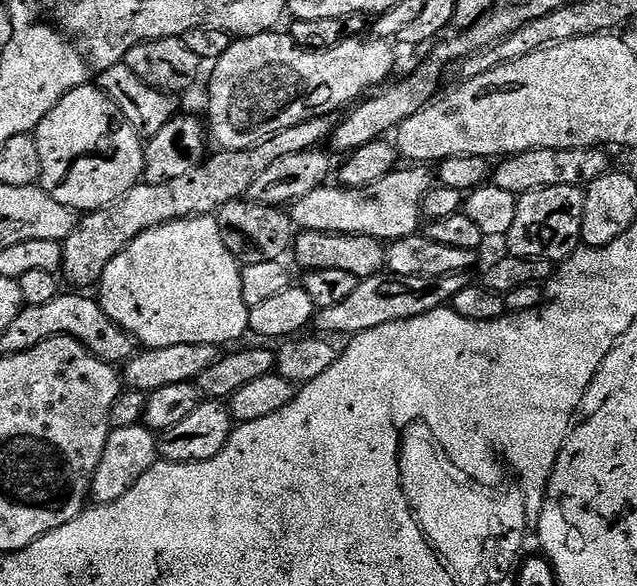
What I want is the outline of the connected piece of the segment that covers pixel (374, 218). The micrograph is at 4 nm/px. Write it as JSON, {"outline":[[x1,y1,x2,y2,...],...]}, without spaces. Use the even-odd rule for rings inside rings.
{"outline":[[415,165,412,171,397,169,377,185,368,187,344,187,342,185,324,185,313,189,301,197,290,208,289,214,296,228,304,231,332,231,342,235,364,235,384,241,404,239,406,235,416,234,423,219,423,202,436,186,437,179,432,168,427,165]]}

